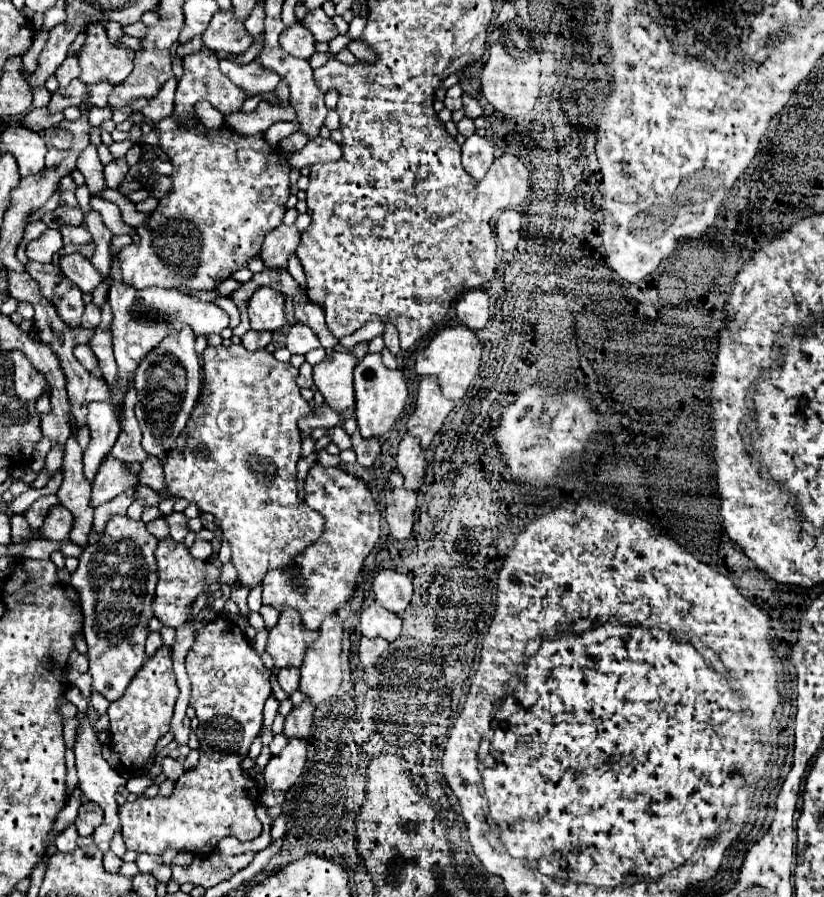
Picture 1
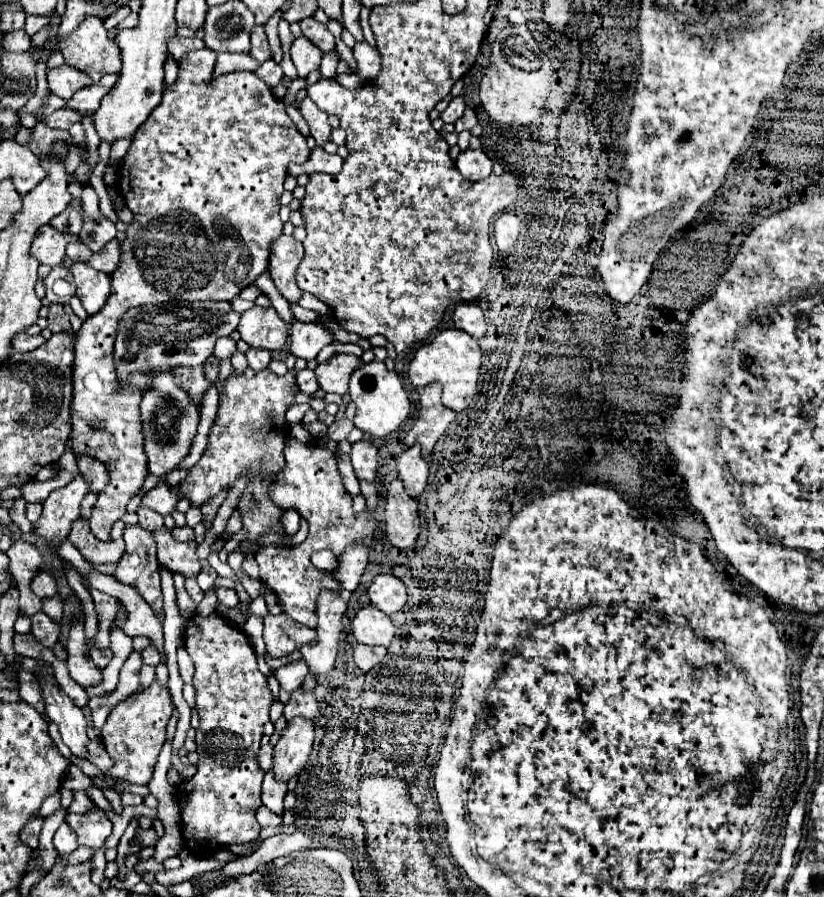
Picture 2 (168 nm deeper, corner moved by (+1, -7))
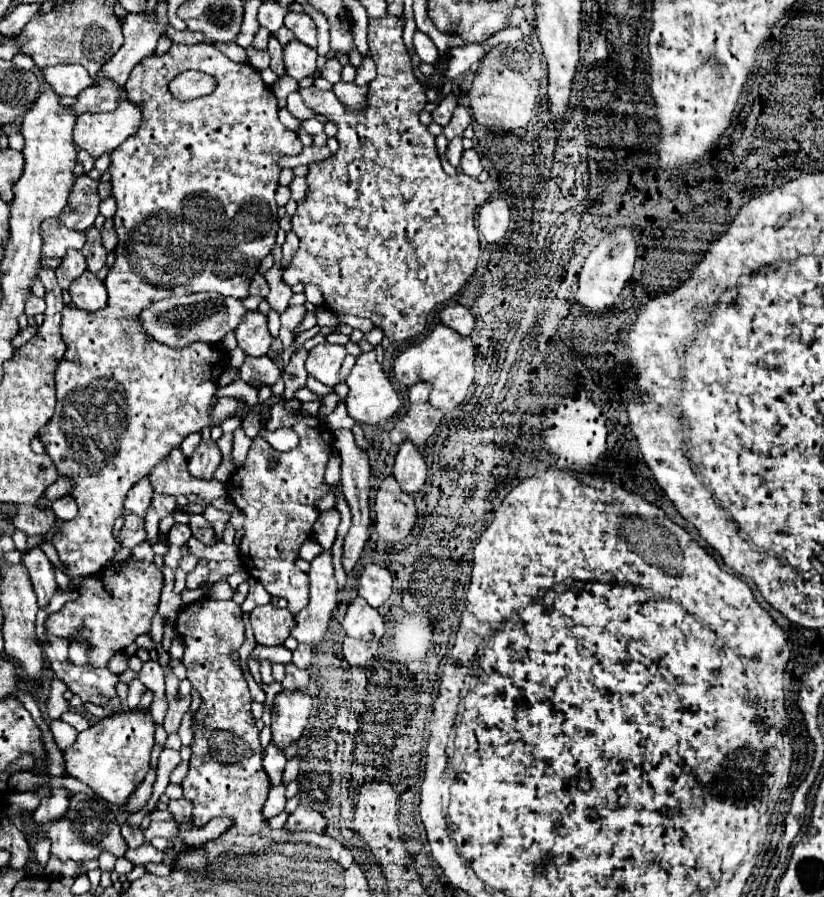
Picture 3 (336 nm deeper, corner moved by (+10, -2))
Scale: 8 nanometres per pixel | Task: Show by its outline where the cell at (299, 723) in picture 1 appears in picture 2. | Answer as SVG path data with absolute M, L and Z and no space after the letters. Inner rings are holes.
M301 688L291 694L291 700L285 704L285 720L293 720L297 716L313 720L317 714L317 700L313 692L303 692Z

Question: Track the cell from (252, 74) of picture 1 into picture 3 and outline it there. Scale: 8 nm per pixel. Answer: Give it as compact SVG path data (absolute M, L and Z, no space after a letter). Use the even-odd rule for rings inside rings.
M248 47L248 49L246 49L246 55L248 55L248 63L250 63L254 69L258 69L258 71L266 69L268 63L270 63L268 51L256 51L254 47Z

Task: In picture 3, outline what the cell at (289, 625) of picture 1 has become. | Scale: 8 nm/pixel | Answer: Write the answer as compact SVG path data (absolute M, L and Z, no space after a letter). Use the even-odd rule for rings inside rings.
M268 603L250 611L250 623L260 645L282 645L294 627L294 615Z

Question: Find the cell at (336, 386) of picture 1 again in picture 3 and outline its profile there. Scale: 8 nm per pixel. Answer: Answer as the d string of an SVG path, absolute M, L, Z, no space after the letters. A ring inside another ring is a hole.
M322 343L316 345L306 359L306 371L314 375L320 383L334 387L338 383L338 373L340 365L346 357L346 347L344 345L332 345L332 343Z

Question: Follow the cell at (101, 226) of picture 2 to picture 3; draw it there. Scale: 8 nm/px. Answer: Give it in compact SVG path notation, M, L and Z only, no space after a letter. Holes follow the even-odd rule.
M90 227L86 231L86 243L82 247L82 253L86 257L86 265L90 273L98 273L104 267L106 261L106 251L102 247L102 239L100 239L100 231L96 227Z

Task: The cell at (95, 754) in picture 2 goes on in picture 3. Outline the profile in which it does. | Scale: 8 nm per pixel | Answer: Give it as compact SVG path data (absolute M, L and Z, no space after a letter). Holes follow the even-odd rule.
M60 719L52 721L52 723L50 723L50 729L52 729L54 741L56 741L56 745L58 745L60 751L64 751L66 747L70 747L70 745L74 743L76 735L78 735L78 733L68 725L68 723L62 723Z

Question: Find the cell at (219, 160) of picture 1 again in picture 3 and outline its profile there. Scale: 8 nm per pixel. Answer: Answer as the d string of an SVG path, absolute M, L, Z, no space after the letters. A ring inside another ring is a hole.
M174 43L164 55L150 55L144 57L130 73L126 85L124 85L128 99L132 103L138 103L142 109L142 123L138 127L138 131L126 139L112 155L112 163L110 163L110 175L112 175L112 195L118 203L118 211L114 215L114 229L118 235L118 247L116 247L116 261L108 271L108 277L104 281L106 289L108 289L108 305L102 311L96 313L86 313L80 311L76 307L64 307L62 309L62 325L60 325L60 335L66 343L66 353L62 355L62 359L56 365L54 371L54 389L56 389L56 413L54 417L38 431L38 439L42 441L46 455L52 459L52 463L58 469L60 477L70 479L72 487L70 487L70 495L74 497L76 505L78 505L78 515L72 521L62 523L54 535L52 535L52 543L58 551L60 561L66 565L64 573L74 579L78 575L94 575L98 573L102 567L106 567L106 563L118 553L120 545L118 541L112 537L112 527L114 521L122 515L124 511L124 499L130 487L134 487L142 477L150 475L150 471L170 455L172 449L180 447L182 439L190 433L198 433L204 427L214 427L220 425L226 417L234 417L236 415L236 399L230 401L216 401L216 391L218 391L218 377L222 375L224 367L228 365L226 357L222 357L222 351L214 345L214 343L192 343L190 347L182 347L182 349L172 349L168 345L162 345L158 341L154 341L146 331L142 331L142 325L138 323L140 313L150 307L150 303L172 297L172 295L190 295L190 293L200 293L200 291L216 291L220 295L228 295L228 297L238 297L238 299L246 299L248 287L252 277L258 271L260 261L272 251L274 241L276 241L276 231L278 231L278 205L276 205L276 189L278 189L278 175L280 175L280 167L278 167L278 159L282 155L290 155L290 153L300 153L302 151L302 141L298 139L298 135L290 129L286 129L280 119L278 119L278 103L276 103L276 95L274 91L264 85L260 73L256 69L252 69L248 63L234 63L230 59L226 59L226 55L222 55L212 43L200 43L200 45L178 45ZM188 69L198 69L208 73L210 77L216 79L216 89L214 93L194 99L194 101L178 101L172 97L172 93L168 91L168 83L180 75L182 71Z

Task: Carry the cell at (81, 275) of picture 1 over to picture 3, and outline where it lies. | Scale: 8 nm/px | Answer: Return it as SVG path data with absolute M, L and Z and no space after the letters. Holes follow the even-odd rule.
M84 271L82 277L70 285L70 297L72 303L82 311L98 311L106 307L108 299L104 283L100 283L100 279L90 271Z

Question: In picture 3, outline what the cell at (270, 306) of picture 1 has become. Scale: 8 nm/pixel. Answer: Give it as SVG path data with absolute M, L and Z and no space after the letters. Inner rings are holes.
M250 311L250 315L246 315L246 319L242 319L242 323L236 327L236 339L238 339L238 347L252 357L262 357L268 353L272 337L268 333L268 319L258 313L258 311Z

